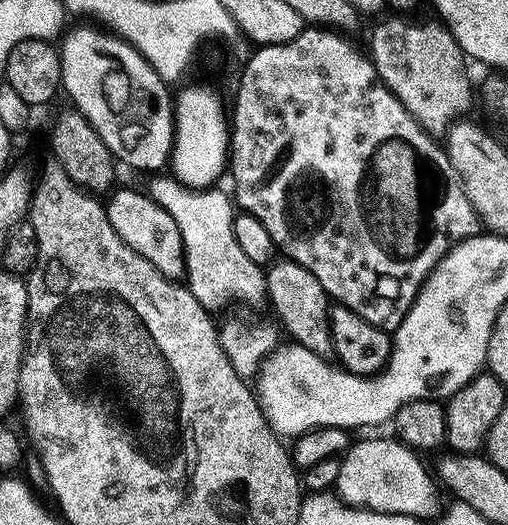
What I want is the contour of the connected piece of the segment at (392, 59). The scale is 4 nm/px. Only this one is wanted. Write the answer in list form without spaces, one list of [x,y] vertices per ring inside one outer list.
[[[390,16],[387,22],[382,22],[374,30],[374,39],[370,46],[374,49],[372,61],[378,70],[380,81],[408,108],[408,112],[420,123],[427,132],[442,136],[449,131],[455,122],[465,119],[470,105],[476,98],[476,90],[470,87],[470,74],[466,71],[468,59],[458,47],[458,41],[452,32],[446,29],[441,21],[409,22],[406,16]]]

